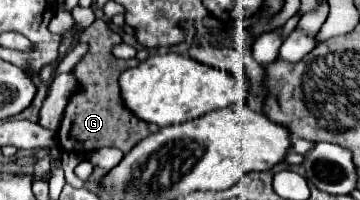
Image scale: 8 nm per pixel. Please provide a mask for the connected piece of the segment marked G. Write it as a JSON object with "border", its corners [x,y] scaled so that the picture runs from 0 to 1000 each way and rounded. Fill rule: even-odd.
{"border":[[[261,100],[222,180],[222,220],[244,220],[244,260],[222,290],[222,310],[200,340],[200,370],[211,380],[217,450],[189,490],[178,590],[167,610],[167,640],[156,660],[156,710],[172,760],[211,760],[211,770],[244,770],[272,740],[328,740],[344,770],[394,690],[428,670],[439,630],[394,610],[372,590],[339,510],[328,500],[328,380],[378,330],[383,300],[328,300],[311,280],[311,230],[333,220],[339,190],[322,170],[294,100]]]}

